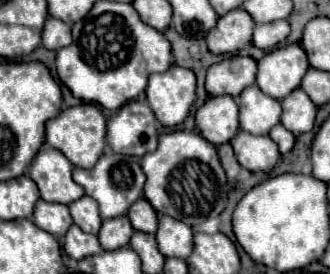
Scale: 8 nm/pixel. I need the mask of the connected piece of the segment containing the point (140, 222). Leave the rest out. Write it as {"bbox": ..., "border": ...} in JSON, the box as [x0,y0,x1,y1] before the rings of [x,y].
{"bbox":[128,199,158,235],"border":[[[144,199],[136,201],[136,205],[132,205],[132,209],[128,211],[128,219],[136,231],[152,233],[152,235],[156,233],[158,215],[152,209],[152,205],[148,205],[148,201],[144,201]]]}

